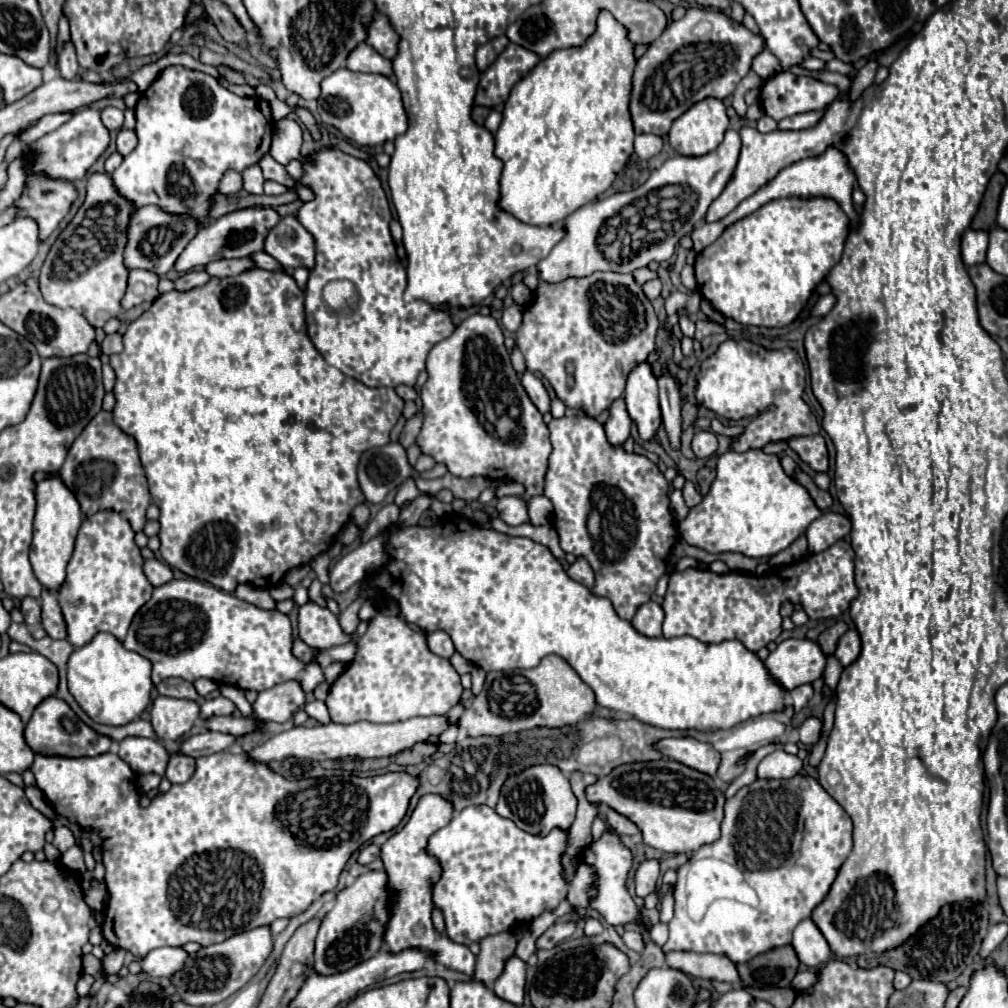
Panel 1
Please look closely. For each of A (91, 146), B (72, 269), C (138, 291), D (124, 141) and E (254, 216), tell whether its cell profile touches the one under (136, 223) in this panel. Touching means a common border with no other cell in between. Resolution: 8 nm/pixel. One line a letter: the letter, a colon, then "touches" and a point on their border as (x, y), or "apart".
A: apart
B: touches (126, 241)
C: touches (146, 269)
D: apart
E: touches (185, 246)

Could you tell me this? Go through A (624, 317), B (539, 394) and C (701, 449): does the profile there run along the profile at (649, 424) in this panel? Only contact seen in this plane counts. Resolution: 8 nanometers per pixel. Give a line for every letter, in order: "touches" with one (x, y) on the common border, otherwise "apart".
A: touches (630, 372)
B: apart
C: apart

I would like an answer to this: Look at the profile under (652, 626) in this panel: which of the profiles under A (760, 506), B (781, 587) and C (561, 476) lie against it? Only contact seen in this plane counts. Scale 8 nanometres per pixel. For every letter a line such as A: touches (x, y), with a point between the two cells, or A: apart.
A: apart
B: touches (663, 618)
C: touches (639, 607)

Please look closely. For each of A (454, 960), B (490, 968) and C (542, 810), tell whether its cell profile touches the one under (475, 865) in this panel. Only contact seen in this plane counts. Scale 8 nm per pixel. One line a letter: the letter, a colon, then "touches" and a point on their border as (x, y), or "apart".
A: touches (436, 858)
B: touches (496, 933)
C: touches (523, 829)

